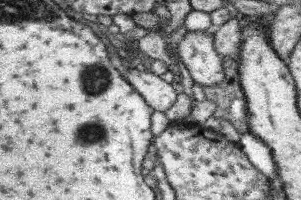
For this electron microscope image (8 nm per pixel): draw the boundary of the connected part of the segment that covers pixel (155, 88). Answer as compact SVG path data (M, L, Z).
M127 68L124 71L124 79L153 111L164 113L175 101L177 94L171 84L148 70L138 71L136 68Z

